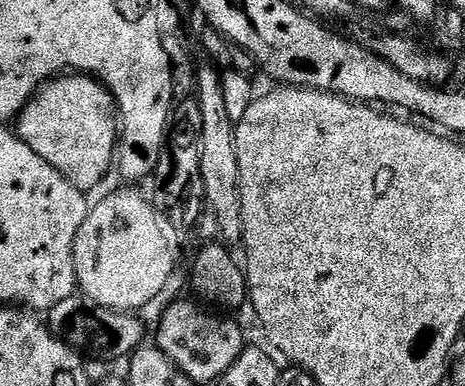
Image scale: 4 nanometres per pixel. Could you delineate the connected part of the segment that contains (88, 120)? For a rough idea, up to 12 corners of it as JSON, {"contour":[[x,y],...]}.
{"contour":[[93,75],[45,82],[16,132],[77,189],[115,168],[120,118]]}

